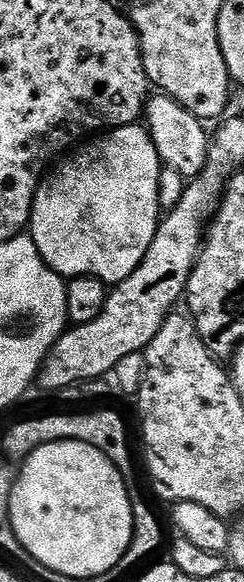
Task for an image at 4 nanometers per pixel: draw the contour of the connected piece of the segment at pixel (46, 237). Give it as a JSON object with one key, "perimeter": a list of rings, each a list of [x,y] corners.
{"perimeter":[[[136,123],[103,131],[75,147],[66,158],[54,173],[49,173],[50,180],[49,176],[43,179],[34,191],[28,235],[44,262],[63,278],[91,276],[107,286],[124,282],[148,254],[158,229],[158,195],[164,165],[156,154],[156,146],[145,127]]]}

